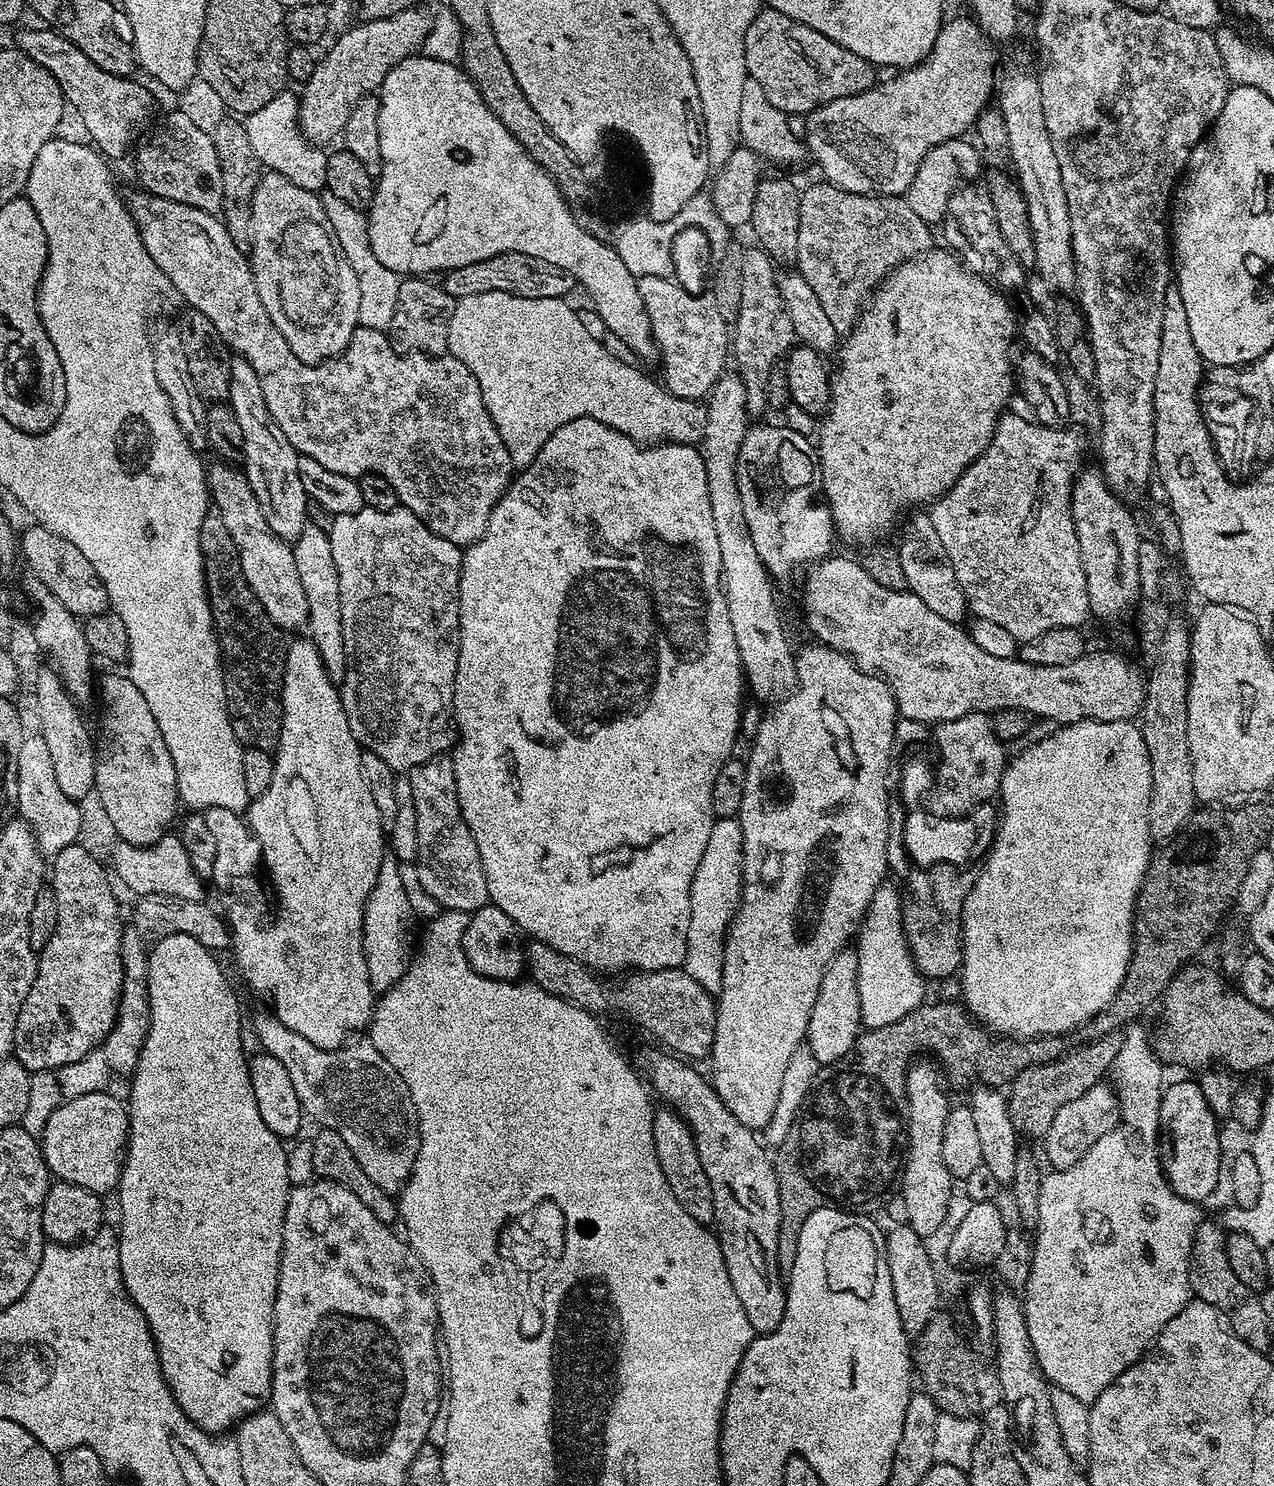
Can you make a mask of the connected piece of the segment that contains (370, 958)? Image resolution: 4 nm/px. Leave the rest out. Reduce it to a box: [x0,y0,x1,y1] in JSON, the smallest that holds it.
[362,855,442,994]

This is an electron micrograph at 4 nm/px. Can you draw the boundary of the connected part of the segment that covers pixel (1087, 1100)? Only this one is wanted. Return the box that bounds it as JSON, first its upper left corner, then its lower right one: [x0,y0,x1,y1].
[1042,1082,1121,1172]

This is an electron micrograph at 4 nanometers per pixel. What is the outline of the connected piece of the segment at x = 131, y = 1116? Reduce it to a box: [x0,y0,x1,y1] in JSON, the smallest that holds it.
[118,934,290,1434]

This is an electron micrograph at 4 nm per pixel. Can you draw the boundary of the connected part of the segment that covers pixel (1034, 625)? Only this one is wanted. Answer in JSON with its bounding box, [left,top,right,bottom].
[930,414,1089,642]

